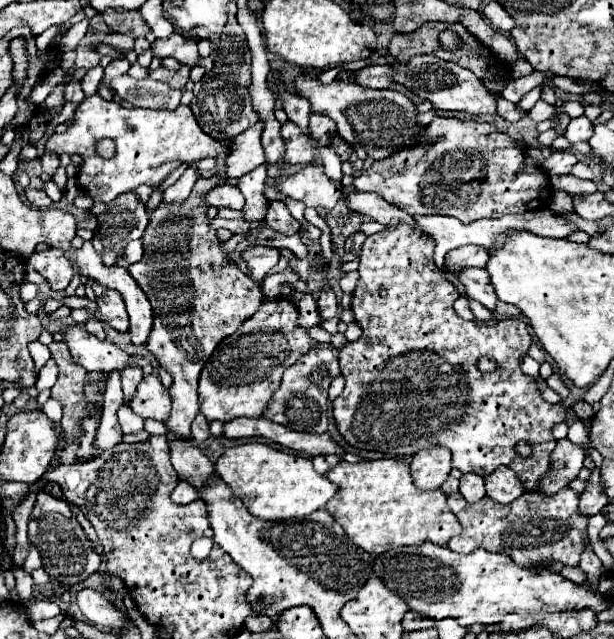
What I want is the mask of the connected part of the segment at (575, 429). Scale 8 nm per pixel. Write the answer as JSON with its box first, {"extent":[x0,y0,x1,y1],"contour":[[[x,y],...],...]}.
{"extent":[567,421,591,455],"contour":[[[575,421],[575,423],[569,427],[567,439],[569,439],[571,443],[579,445],[579,447],[585,451],[585,455],[589,455],[589,449],[591,449],[591,437],[589,437],[589,427],[587,427],[585,423]]]}

